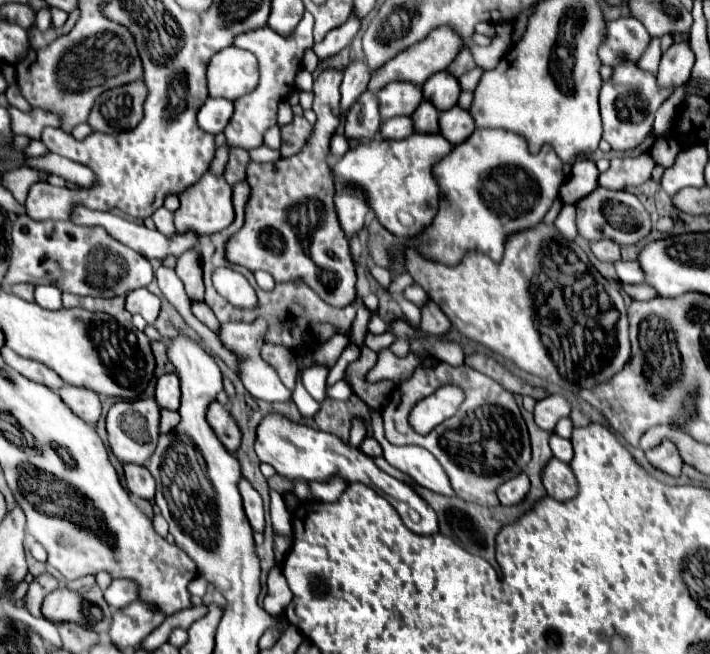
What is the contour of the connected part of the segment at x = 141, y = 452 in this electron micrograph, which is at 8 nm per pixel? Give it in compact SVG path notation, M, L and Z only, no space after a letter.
M141 398L133 402L117 402L107 412L107 440L111 446L111 452L123 462L123 464L147 464L149 456L155 452L157 446L157 434L159 434L159 406L153 398Z

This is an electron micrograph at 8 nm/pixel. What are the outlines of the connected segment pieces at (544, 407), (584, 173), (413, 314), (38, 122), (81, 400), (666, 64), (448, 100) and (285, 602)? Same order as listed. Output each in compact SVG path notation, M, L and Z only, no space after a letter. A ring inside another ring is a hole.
M547 396L545 400L539 400L535 404L535 422L539 428L553 432L553 426L557 424L559 418L569 416L571 406L563 396Z
M591 160L575 162L571 174L567 176L567 180L559 190L561 204L577 204L577 200L593 192L597 188L597 176L599 176L599 170L595 162Z
M401 300L399 306L401 306L403 314L407 316L407 322L409 322L413 328L417 328L417 326L419 326L419 320L421 320L421 310L419 310L415 304L407 302L407 300Z
M9 106L9 116L11 116L13 134L23 134L23 136L31 136L31 138L39 138L39 134L47 126L55 126L57 128L57 122L59 122L49 112L31 110L27 114L27 112L21 112L21 110L13 108L13 106Z
M65 384L63 388L59 388L59 396L85 422L95 424L99 420L99 416L101 416L101 400L99 400L97 392Z
M673 44L663 56L657 72L659 88L677 88L689 80L693 68L693 52L687 44Z
M447 70L433 74L423 86L423 100L429 100L439 112L453 108L459 98L459 82Z
M275 566L267 577L267 593L263 600L263 608L273 614L280 615L293 599L291 592L283 572L279 566Z

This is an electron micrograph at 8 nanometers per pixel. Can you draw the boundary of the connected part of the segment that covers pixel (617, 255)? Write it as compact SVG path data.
M599 240L591 244L591 252L601 260L601 262L609 262L615 264L617 260L621 260L621 250L617 244L613 244L613 240Z

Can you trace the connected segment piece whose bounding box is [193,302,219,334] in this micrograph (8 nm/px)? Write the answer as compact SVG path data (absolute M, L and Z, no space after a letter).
M195 302L195 304L193 304L193 314L195 314L209 330L213 330L215 334L219 334L219 320L213 316L211 308L209 308L205 302Z

